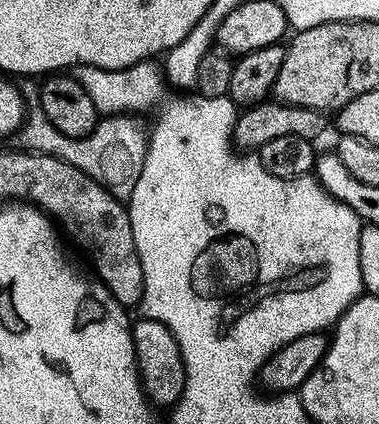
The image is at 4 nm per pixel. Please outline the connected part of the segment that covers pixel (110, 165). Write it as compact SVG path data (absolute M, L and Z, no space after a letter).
M38 106L26 113L22 128L17 133L18 147L28 152L40 152L61 158L69 162L69 166L77 166L93 182L105 186L113 198L127 202L133 194L133 186L137 186L137 178L141 178L141 166L145 166L145 154L149 139L148 125L143 125L135 114L107 114L100 119L98 126L89 137L91 148L83 148L80 141L69 138L45 118L45 110Z

